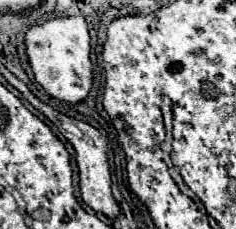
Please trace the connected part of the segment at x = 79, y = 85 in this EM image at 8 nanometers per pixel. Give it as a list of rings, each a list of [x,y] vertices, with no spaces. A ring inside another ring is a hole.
[[[83,16],[55,18],[41,26],[29,28],[29,32],[25,34],[25,46],[35,80],[45,88],[49,96],[71,104],[87,98],[93,82],[93,64],[89,58],[91,38]]]

